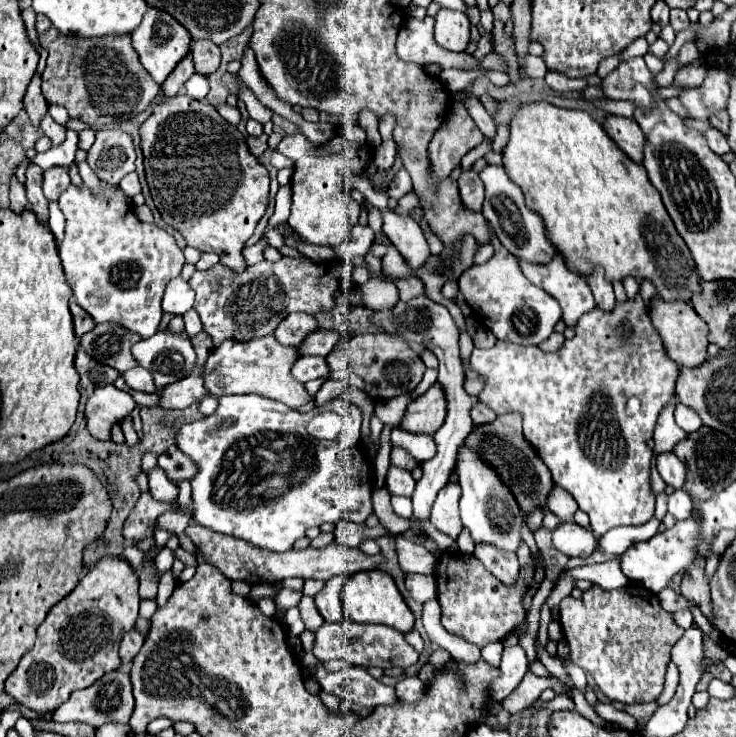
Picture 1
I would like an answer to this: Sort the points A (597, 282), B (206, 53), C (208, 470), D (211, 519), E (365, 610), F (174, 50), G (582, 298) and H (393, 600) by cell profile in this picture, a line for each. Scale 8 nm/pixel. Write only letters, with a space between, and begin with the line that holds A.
A
B
C D
E H
F
G

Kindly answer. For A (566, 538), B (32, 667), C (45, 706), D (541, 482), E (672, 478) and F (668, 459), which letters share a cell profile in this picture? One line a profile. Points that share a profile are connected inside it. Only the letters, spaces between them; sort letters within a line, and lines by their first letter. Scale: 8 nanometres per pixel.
A
B C
D
E F

